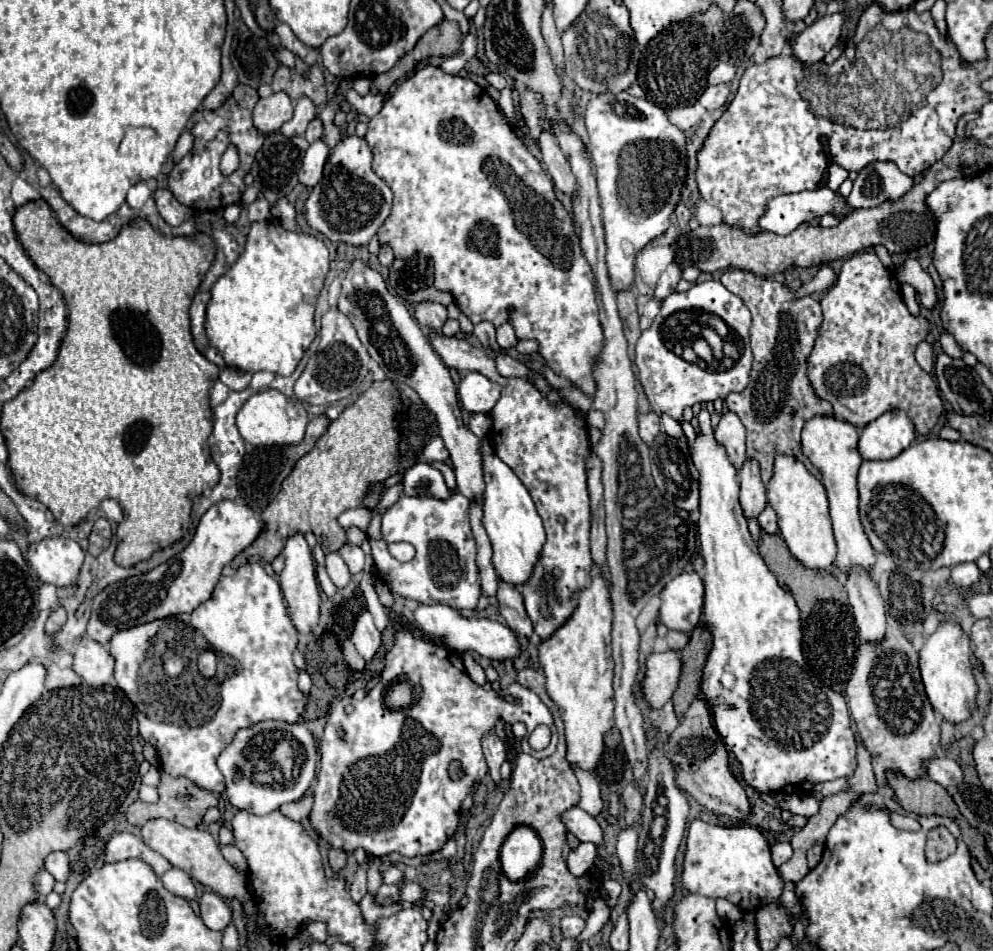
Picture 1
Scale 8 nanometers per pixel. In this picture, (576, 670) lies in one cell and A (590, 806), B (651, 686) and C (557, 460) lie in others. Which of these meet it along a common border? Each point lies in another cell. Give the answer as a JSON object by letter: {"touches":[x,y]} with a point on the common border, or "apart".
{"A":{"touches":[580,767]},"B":"apart","C":{"touches":[573,605]}}

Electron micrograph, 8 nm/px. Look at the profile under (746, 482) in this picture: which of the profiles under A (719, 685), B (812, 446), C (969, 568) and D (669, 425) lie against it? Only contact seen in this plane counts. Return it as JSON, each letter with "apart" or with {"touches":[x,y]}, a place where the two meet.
{"A":{"touches":[739,495]},"B":"apart","C":"apart","D":"apart"}

